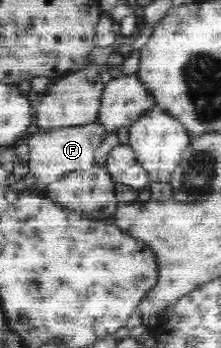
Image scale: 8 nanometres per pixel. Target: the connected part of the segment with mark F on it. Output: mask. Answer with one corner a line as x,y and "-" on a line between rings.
97,118
94,122
73,127
64,127
49,132
36,132
28,139
30,171
38,175
37,180
51,184
65,175
77,171
86,171
95,165
96,149
104,143
108,134
106,124

